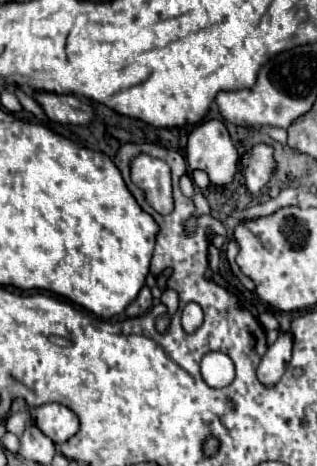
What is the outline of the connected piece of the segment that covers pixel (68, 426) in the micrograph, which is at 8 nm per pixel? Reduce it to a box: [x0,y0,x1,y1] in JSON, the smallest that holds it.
[34,402,80,444]

